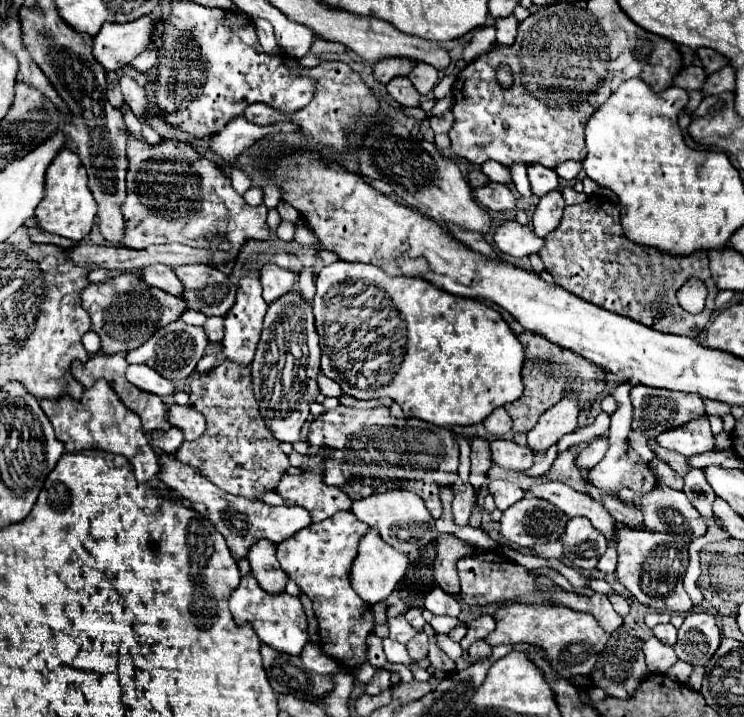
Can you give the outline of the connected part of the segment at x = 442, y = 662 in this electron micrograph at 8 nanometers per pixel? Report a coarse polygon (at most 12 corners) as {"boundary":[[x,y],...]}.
{"boundary":[[425,624],[433,670],[455,670],[455,662],[439,648],[437,632]]}

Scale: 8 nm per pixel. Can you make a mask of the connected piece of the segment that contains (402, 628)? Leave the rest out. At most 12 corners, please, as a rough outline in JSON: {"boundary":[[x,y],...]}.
{"boundary":[[405,616],[389,618],[389,636],[407,642],[417,628],[405,620]]}

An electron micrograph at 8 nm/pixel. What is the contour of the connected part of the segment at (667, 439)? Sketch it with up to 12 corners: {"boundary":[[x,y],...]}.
{"boundary":[[707,414],[657,436],[685,456],[727,452],[715,444]]}

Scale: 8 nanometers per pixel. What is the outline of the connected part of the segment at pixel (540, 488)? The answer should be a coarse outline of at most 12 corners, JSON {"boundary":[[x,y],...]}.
{"boundary":[[559,480],[537,482],[531,496],[549,500],[569,518],[585,516],[613,538],[615,520],[587,494]]}

